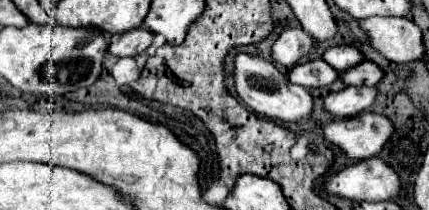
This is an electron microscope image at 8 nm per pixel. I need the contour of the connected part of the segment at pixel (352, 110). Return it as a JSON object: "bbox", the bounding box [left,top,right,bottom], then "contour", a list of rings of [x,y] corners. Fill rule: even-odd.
{"bbox":[325,87,377,117],"contour":[[[345,87],[325,97],[325,109],[337,117],[353,117],[371,107],[377,97],[377,87]]]}

